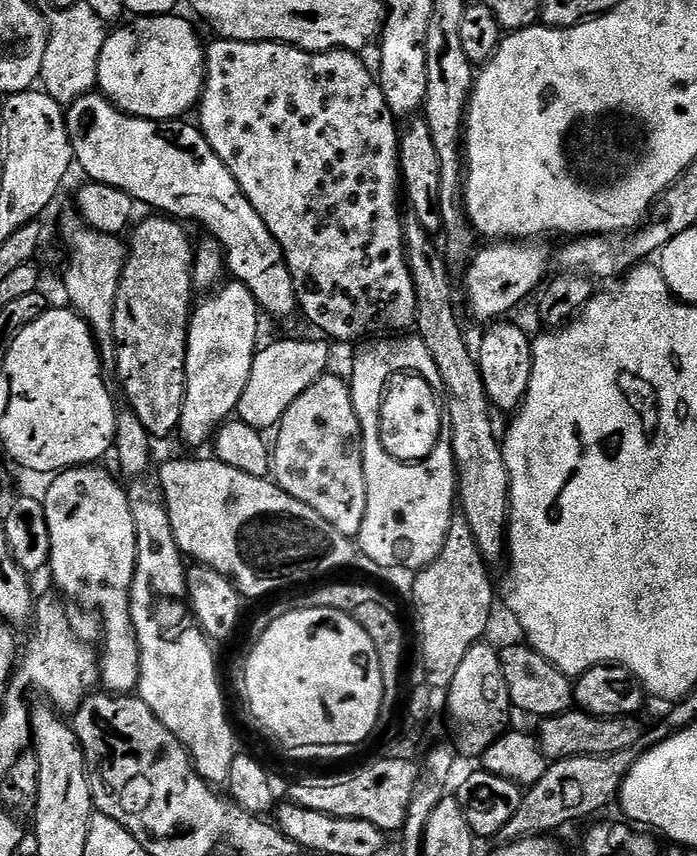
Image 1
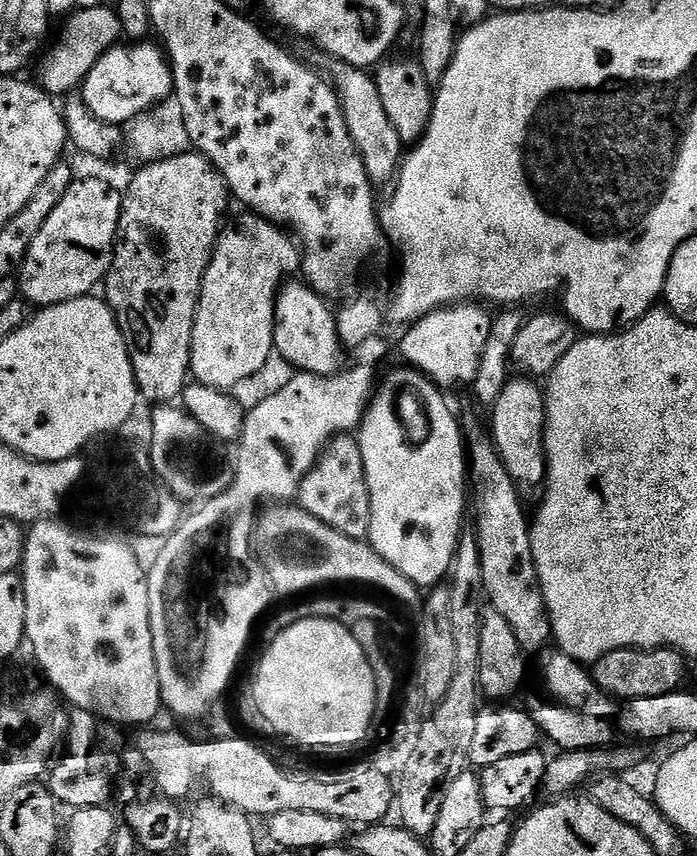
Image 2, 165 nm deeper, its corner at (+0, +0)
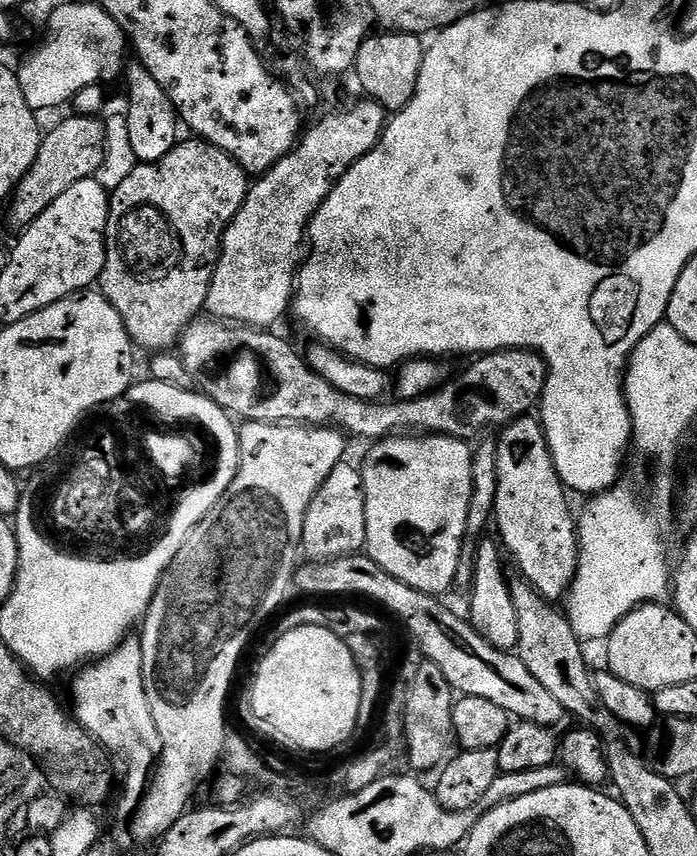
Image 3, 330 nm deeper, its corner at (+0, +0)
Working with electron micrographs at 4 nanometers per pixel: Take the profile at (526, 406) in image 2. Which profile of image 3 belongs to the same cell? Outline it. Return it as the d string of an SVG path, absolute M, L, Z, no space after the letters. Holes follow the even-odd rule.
M529 414L513 424L507 424L496 440L498 450L498 494L496 495L496 514L494 528L500 531L499 543L503 551L516 563L515 571L542 594L549 602L560 602L567 597L574 578L576 567L580 561L580 537L578 520L572 516L572 508L568 505L569 493L564 483L558 478L558 470L554 466L554 458L550 454L550 446L546 442L544 428L535 415Z

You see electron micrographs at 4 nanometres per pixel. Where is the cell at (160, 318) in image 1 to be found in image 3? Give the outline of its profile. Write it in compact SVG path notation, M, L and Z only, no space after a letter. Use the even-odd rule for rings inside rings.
M199 138L188 139L192 140L181 139L176 147L170 150L160 161L155 161L152 164L137 163L134 174L128 175L122 182L122 186L111 189L108 202L108 249L106 250L104 269L98 281L98 288L114 306L114 310L118 310L133 345L137 349L145 348L148 354L175 349L183 338L186 329L192 325L192 321L205 311L208 303L208 291L212 285L212 275L217 262L220 261L220 244L224 240L224 232L231 224L232 219L238 214L242 202L248 196L250 187L248 173L233 156L228 156L222 150L215 148L213 144L207 144Z

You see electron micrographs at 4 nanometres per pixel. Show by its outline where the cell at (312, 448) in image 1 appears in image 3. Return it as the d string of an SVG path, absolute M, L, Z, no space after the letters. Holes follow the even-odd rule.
M341 462L330 470L326 482L314 494L306 510L302 552L316 562L337 560L343 556L355 556L366 548L366 494L364 474L359 467Z

